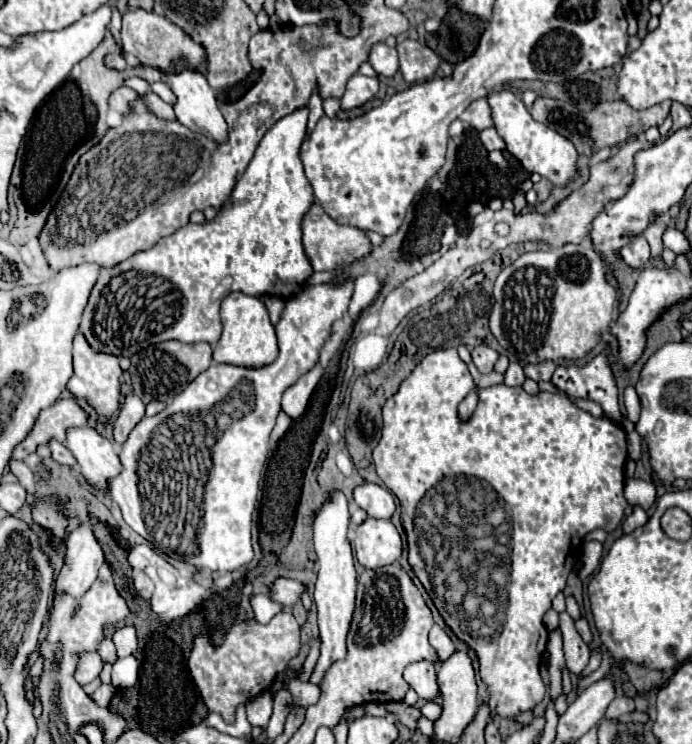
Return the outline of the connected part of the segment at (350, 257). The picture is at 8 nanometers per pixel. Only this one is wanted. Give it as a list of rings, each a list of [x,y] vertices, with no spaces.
[[[317,200],[311,204],[309,212],[303,216],[301,228],[303,228],[303,248],[305,248],[305,254],[309,258],[309,264],[317,272],[333,270],[339,264],[359,260],[359,258],[363,258],[371,250],[371,242],[365,236],[365,232],[361,232],[359,228],[353,228],[353,226],[337,224],[335,220],[325,216],[325,210],[321,208],[321,204],[317,204]]]

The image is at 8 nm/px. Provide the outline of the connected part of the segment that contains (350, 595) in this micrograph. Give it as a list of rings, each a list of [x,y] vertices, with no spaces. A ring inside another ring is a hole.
[[[333,492],[329,502],[321,508],[321,512],[315,516],[313,522],[313,534],[315,534],[315,552],[317,552],[317,582],[313,600],[317,606],[317,622],[319,622],[319,640],[321,640],[321,654],[317,660],[317,666],[311,674],[311,684],[321,684],[325,672],[331,668],[333,662],[343,660],[347,656],[347,630],[353,618],[355,608],[355,590],[357,590],[357,576],[353,568],[353,556],[351,546],[347,542],[347,528],[349,528],[349,510],[347,500],[341,492]]]

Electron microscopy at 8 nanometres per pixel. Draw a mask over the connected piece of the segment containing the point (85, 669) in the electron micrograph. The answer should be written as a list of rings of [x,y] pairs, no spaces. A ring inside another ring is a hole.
[[[81,652],[81,654],[77,654],[75,680],[79,684],[87,684],[101,674],[101,668],[103,668],[103,662],[97,652]]]

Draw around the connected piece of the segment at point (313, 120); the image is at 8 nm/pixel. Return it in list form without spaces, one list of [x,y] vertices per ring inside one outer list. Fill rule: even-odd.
[[[313,92],[313,96],[311,96],[311,100],[309,100],[309,104],[307,104],[307,108],[309,108],[309,120],[307,120],[307,134],[305,134],[305,140],[309,140],[309,136],[311,136],[311,132],[313,132],[313,128],[315,128],[315,124],[319,122],[319,118],[323,116],[323,100],[317,96],[317,92]]]

